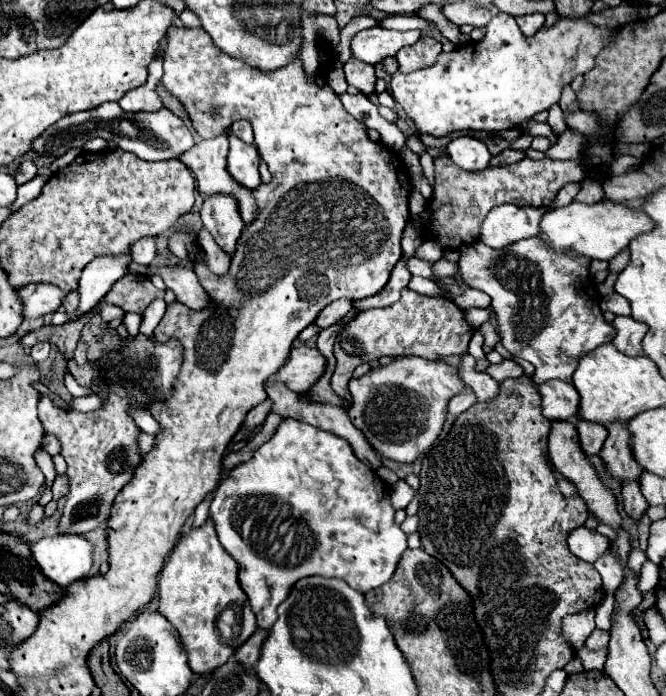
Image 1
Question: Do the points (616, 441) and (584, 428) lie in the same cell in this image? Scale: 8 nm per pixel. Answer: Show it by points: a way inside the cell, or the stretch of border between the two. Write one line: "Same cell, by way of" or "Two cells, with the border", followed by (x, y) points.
Two cells, with the border (598, 454), (601, 451), (601, 448), (603, 447), (603, 444), (605, 443), (605, 440), (608, 436), (608, 430), (606, 425)

